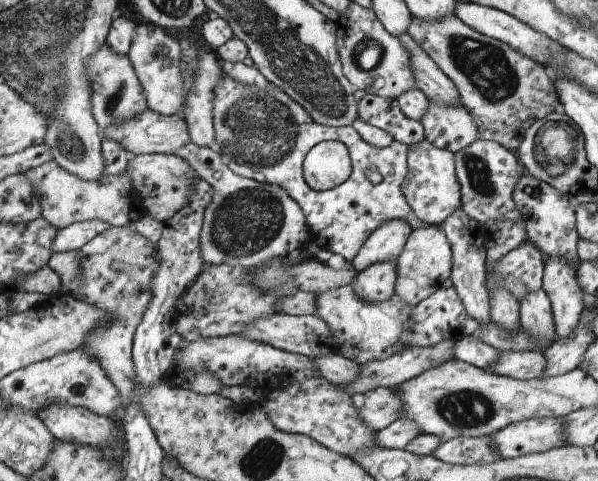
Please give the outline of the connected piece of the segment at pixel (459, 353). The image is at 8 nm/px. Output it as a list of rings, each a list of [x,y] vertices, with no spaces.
[[[472,335],[464,336],[455,343],[454,355],[457,359],[480,367],[485,371],[493,366],[501,353],[498,349],[476,340]]]

